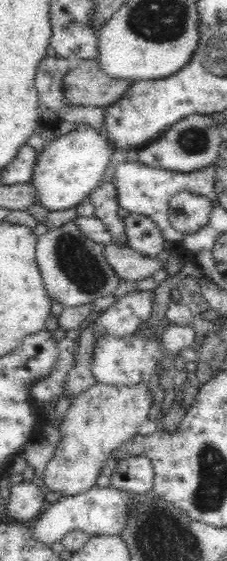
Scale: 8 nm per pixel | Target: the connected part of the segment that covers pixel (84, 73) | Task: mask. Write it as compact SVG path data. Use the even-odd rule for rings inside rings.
M85 59L63 78L64 100L70 106L106 108L123 96L135 81L111 78L99 67L99 60Z

